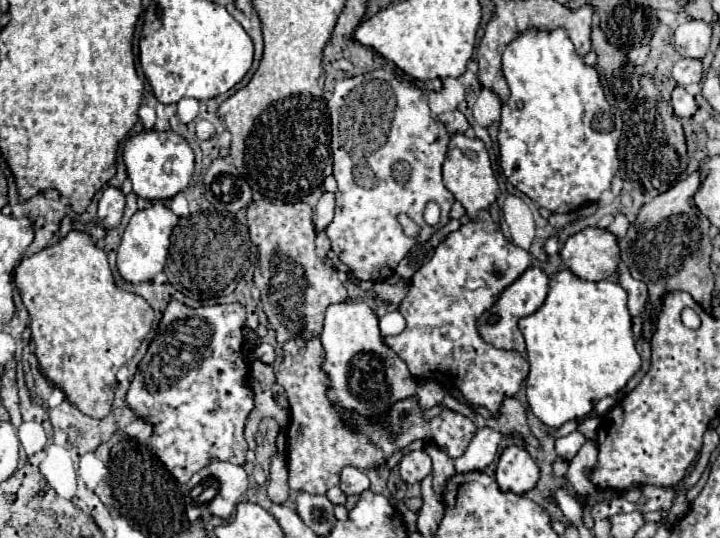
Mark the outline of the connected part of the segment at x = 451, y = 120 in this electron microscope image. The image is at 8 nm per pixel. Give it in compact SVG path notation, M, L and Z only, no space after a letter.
M453 110L453 112L445 112L439 116L439 120L445 124L445 128L449 130L449 134L455 134L455 132L465 132L469 128L469 122L467 118L459 112L459 110Z

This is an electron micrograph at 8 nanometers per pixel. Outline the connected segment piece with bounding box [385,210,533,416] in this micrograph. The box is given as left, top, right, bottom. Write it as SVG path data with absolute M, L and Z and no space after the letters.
M481 210L477 214L477 220L471 220L463 224L457 232L449 234L447 240L443 240L435 248L433 258L413 274L409 294L403 298L399 306L399 312L407 320L407 326L401 334L387 336L385 344L395 354L399 354L399 358L407 364L409 372L415 378L435 380L441 384L445 384L445 380L451 378L451 382L461 390L461 394L467 398L471 406L485 406L493 416L497 416L501 402L517 394L521 382L529 372L529 364L517 352L497 350L491 344L483 342L483 338L477 332L477 318L495 304L499 294L511 282L515 282L531 266L531 262L533 256L527 250L505 240L499 224L493 222L487 210Z

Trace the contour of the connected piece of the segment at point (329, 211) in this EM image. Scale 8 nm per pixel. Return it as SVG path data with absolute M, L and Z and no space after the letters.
M325 192L321 196L321 200L317 202L317 206L315 206L315 220L313 222L315 222L317 230L327 228L327 224L331 222L331 216L333 216L333 208L335 208L335 196Z

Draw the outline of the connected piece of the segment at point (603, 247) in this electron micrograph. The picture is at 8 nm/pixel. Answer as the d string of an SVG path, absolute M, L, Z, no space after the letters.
M585 228L567 238L561 258L565 268L581 280L607 280L617 272L619 264L617 238L603 228Z

